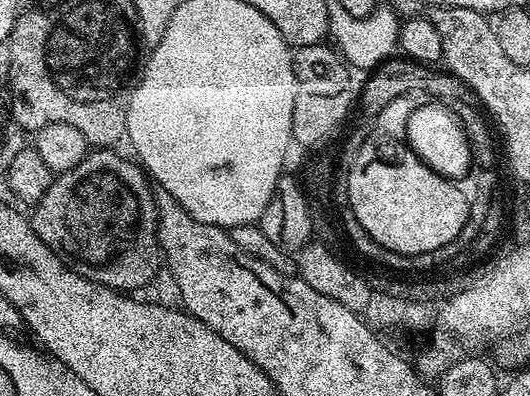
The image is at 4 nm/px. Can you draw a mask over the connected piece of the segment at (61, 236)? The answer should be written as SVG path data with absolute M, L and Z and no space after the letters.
M113 148L94 149L78 166L56 175L43 200L32 207L31 221L35 233L75 272L113 290L137 292L163 266L161 245L157 243L157 199L146 171L132 157L124 158L117 152Z

